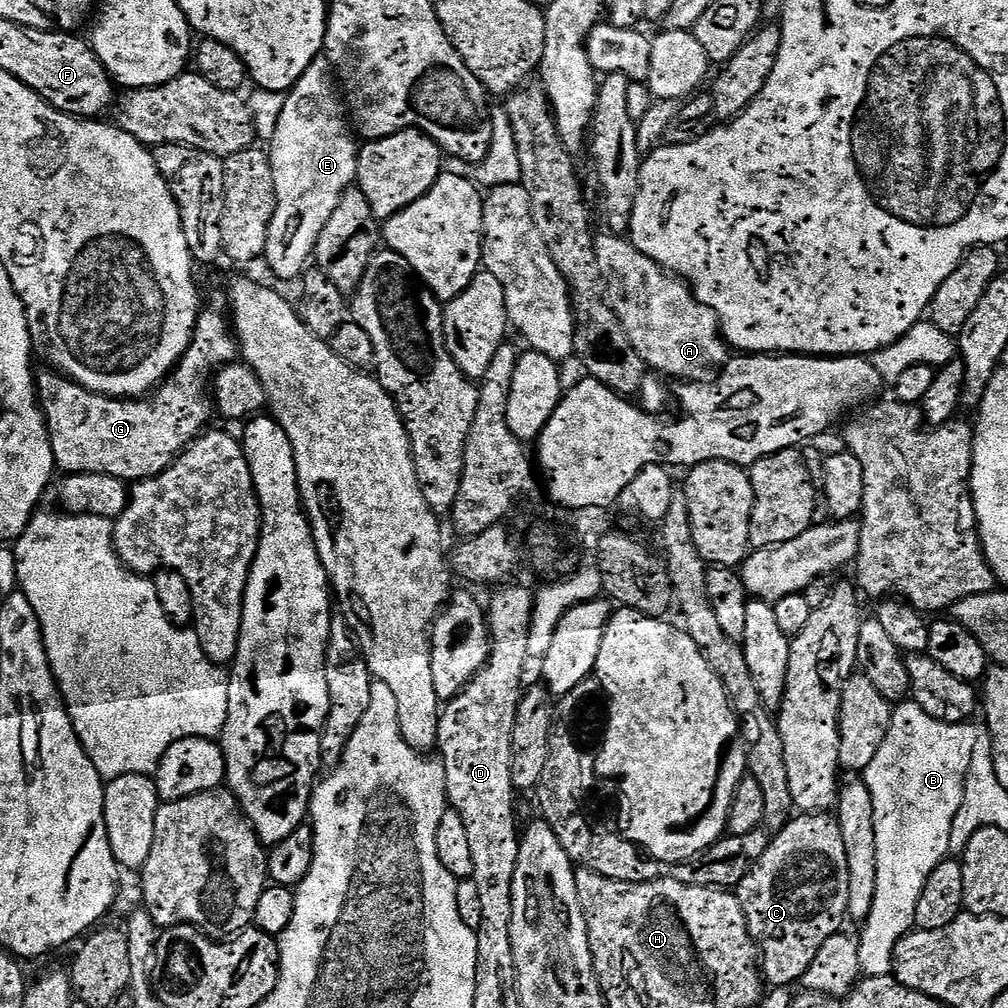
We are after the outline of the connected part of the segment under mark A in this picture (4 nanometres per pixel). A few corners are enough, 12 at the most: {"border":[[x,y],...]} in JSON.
{"border":[[620,234],[595,237],[608,304],[653,373],[730,359],[714,310]]}

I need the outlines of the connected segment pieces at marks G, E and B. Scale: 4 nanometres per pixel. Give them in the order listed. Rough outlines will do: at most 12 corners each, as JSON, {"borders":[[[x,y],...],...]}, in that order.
{"borders":[[[205,307],[147,398],[35,377],[57,469],[162,474],[214,416],[204,382],[237,359]],[[321,54],[270,141],[276,209],[263,259],[309,267],[353,187],[357,137]],[[893,707],[864,769],[874,802],[865,977],[892,972],[962,806],[978,735]]]}

